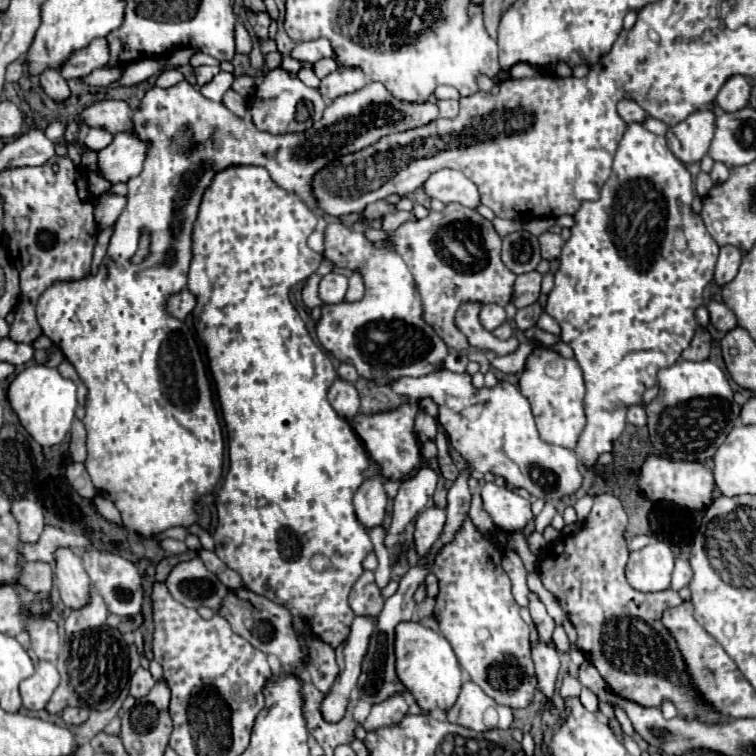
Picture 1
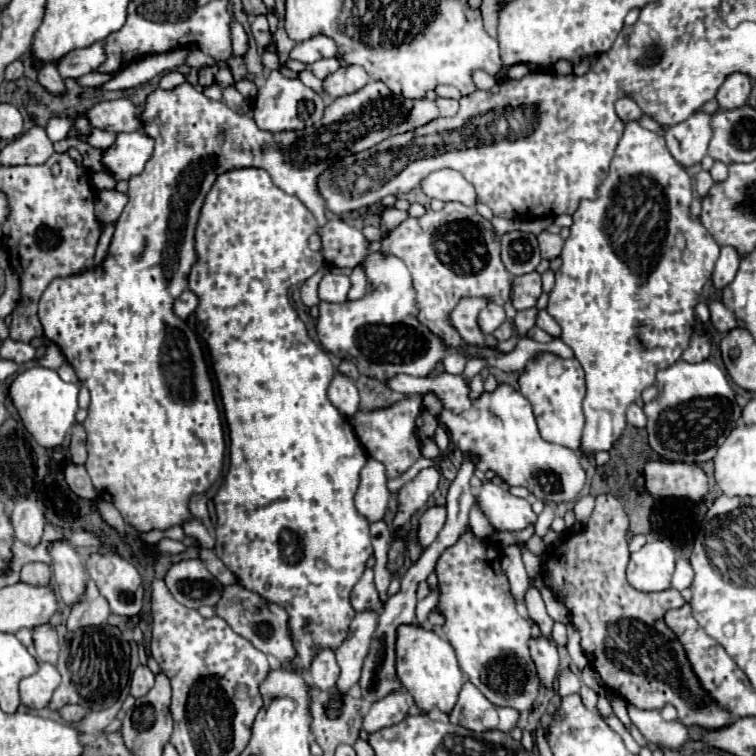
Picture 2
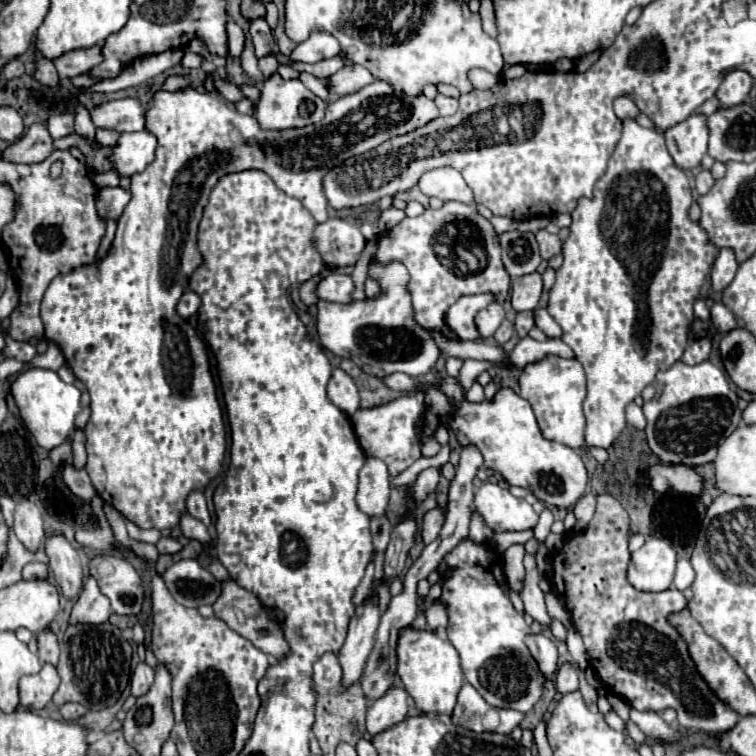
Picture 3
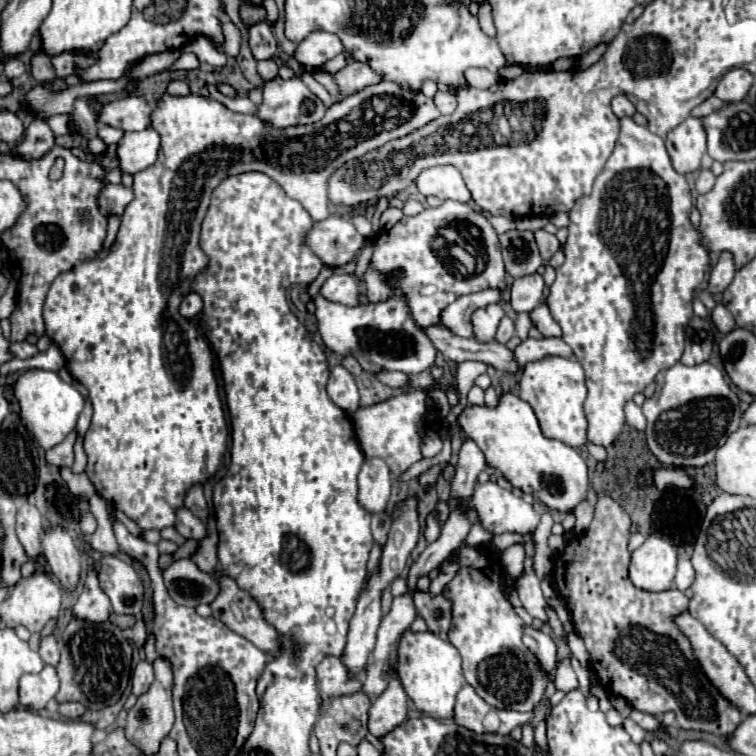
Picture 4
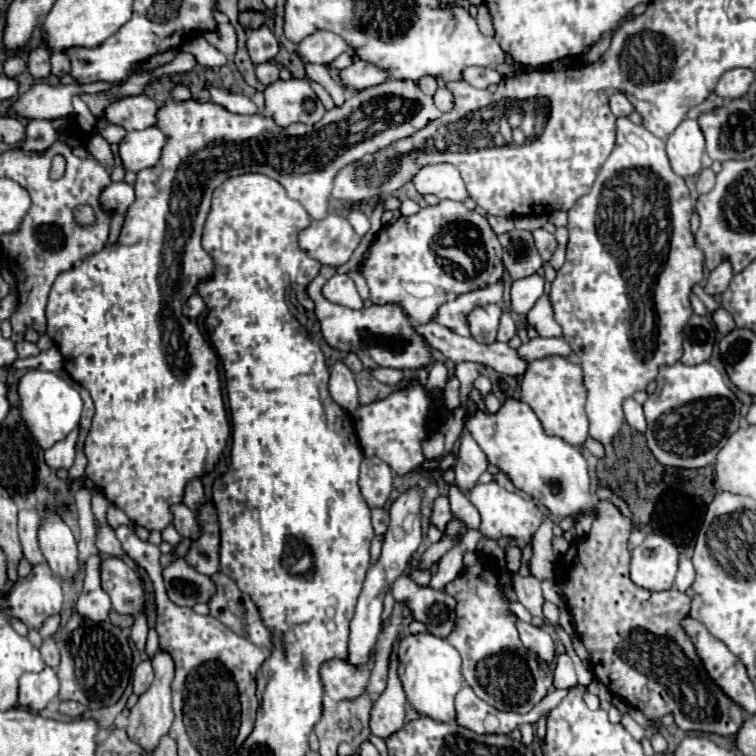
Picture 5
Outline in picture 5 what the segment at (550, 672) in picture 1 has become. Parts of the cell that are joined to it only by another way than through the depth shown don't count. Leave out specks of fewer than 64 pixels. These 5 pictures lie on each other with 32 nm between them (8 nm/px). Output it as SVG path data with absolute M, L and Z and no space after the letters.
M518 622L518 632L522 638L522 644L532 650L540 660L544 660L546 664L552 666L554 662L554 642L550 638L548 632L544 632L542 628L536 628L532 624L526 622Z

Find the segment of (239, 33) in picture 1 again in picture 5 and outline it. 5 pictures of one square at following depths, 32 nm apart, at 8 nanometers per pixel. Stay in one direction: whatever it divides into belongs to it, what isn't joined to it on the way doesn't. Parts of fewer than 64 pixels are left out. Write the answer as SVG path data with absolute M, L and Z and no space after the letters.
M226 20L226 22L218 22L218 30L216 30L216 32L202 32L202 36L204 36L214 48L218 48L220 52L224 52L228 58L236 54L238 36L236 36L234 26L232 26L228 20Z

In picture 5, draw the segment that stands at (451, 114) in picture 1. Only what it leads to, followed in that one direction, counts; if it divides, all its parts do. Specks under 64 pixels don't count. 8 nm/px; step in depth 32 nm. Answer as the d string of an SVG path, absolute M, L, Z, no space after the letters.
M438 88L434 94L434 102L440 108L440 112L450 112L454 108L454 96L446 88Z

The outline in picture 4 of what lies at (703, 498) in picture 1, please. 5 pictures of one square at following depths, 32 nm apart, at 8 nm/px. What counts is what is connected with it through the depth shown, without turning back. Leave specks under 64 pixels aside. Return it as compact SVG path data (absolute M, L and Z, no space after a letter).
M658 468L654 470L654 486L658 490L664 490L668 486L680 488L680 490L694 490L696 480L684 470L684 468Z

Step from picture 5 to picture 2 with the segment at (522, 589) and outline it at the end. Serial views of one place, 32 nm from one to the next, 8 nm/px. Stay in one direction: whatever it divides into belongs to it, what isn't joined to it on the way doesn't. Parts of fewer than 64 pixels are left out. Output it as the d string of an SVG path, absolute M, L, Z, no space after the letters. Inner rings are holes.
M520 544L520 548L522 548L522 560L524 560L524 566L528 570L528 576L530 578L538 576L540 574L540 560L538 560L538 556L534 556L524 544ZM528 588L528 592L526 592L526 608L530 612L530 618L540 626L542 636L550 638L554 620L546 614L546 606L544 606L542 596L540 596L540 592L536 588Z

